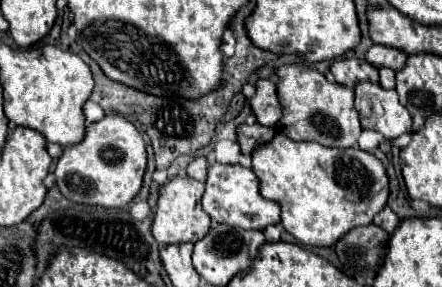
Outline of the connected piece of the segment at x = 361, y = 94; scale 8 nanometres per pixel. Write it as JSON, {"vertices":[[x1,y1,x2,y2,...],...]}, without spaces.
{"vertices":[[358,83,356,85,356,109,364,129,372,129,392,141,404,133,412,133,412,117,398,101,396,91,386,91,380,85]]}

